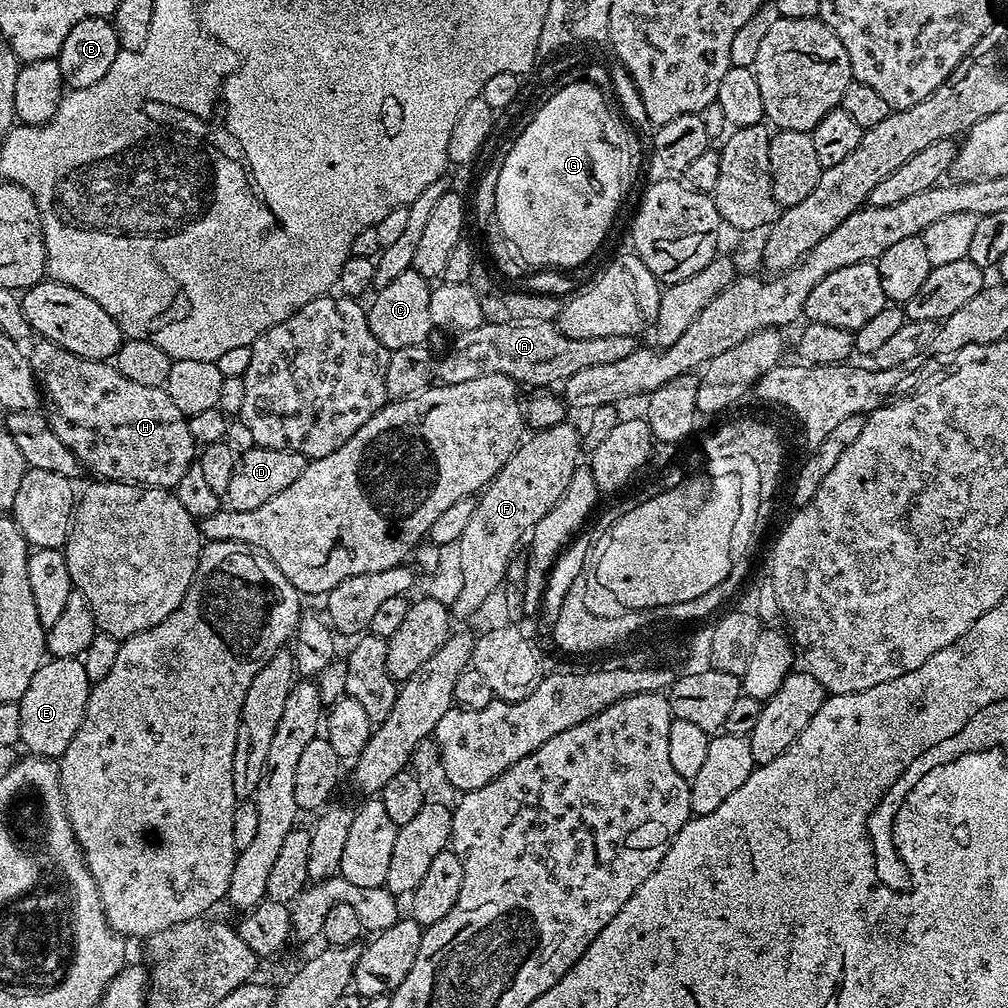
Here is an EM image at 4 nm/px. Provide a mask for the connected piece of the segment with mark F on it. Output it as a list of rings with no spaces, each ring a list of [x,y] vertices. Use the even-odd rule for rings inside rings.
[[[571,422],[536,430],[517,448],[515,454],[498,470],[487,488],[479,493],[474,514],[462,530],[460,548],[460,576],[464,581],[456,592],[454,612],[471,618],[482,602],[504,583],[508,564],[516,548],[529,535],[540,519],[562,498],[571,475],[582,460],[582,432]],[[581,456],[581,457],[580,457]],[[516,548],[516,549],[515,549]]]

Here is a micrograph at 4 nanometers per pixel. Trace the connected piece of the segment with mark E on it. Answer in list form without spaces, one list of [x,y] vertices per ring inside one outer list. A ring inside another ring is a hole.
[[[45,659],[34,678],[30,678],[30,686],[26,686],[26,694],[22,694],[18,702],[22,714],[20,744],[28,747],[27,751],[34,756],[61,756],[66,746],[70,746],[74,734],[78,734],[78,726],[82,726],[89,687],[83,659]]]

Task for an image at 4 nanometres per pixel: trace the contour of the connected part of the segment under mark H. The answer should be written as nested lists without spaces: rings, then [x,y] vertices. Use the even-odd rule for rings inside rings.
[[[43,338],[37,339],[35,342],[37,344],[33,346],[32,352],[30,351],[30,363],[42,393],[42,411],[48,417],[48,426],[54,430],[54,434],[58,434],[58,439],[61,440],[63,445],[68,446],[72,453],[76,455],[81,466],[87,471],[89,468],[96,475],[93,477],[96,478],[118,480],[122,484],[142,484],[145,488],[175,489],[176,483],[182,478],[182,474],[197,459],[198,445],[190,434],[189,417],[184,416],[182,410],[178,410],[178,406],[174,406],[174,402],[170,402],[170,394],[164,391],[163,388],[142,386],[139,382],[130,382],[130,378],[118,374],[115,363],[102,360],[87,360],[78,354],[70,354],[70,350],[66,350],[62,346]]]

